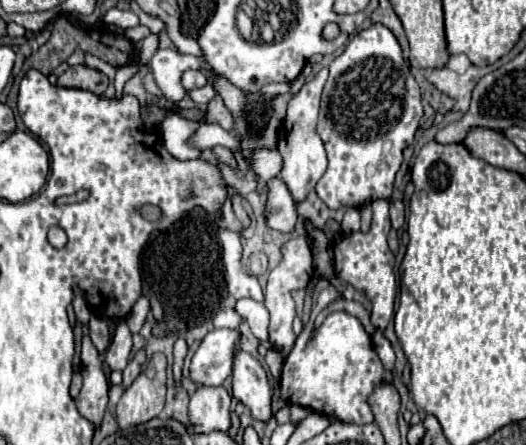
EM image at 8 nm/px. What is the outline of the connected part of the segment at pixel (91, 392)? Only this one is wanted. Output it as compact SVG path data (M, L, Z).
M88 326L82 328L82 376L84 386L76 398L78 412L100 426L108 404L108 380L102 372L102 358L88 336Z

